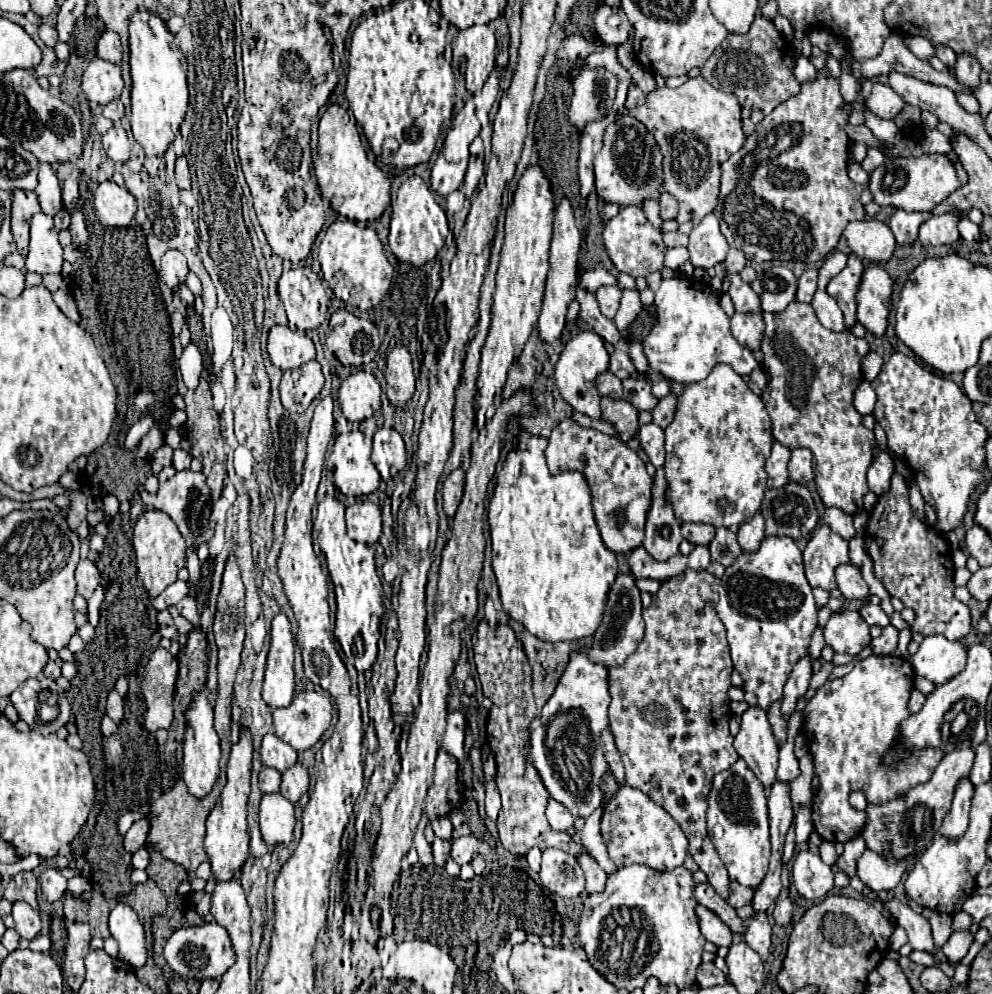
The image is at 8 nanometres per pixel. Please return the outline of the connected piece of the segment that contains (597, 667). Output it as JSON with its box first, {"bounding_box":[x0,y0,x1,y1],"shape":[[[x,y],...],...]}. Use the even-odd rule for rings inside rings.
{"bounding_box":[531,650,611,818],"shape":[[[585,650],[573,652],[555,694],[543,706],[541,724],[531,728],[531,764],[539,770],[551,798],[571,808],[575,818],[587,818],[593,810],[603,806],[599,784],[609,766],[599,746],[599,736],[601,730],[609,726],[607,706],[611,696],[607,676],[607,668],[603,664],[591,664]]]}

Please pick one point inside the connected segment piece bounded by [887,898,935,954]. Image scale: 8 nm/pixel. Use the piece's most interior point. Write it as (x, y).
(917, 927)

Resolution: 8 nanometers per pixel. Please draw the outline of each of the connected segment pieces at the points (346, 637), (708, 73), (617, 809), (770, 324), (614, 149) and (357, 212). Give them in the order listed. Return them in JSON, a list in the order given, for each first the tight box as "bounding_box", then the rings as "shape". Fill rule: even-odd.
[{"bounding_box":[317,496,383,672],"shape":[[[325,496],[317,504],[317,538],[323,554],[327,556],[329,576],[335,586],[337,596],[337,624],[335,638],[339,640],[345,658],[357,668],[357,672],[365,672],[373,666],[377,658],[377,640],[379,640],[379,624],[383,618],[383,586],[377,568],[375,568],[375,550],[367,544],[357,544],[345,532],[345,506],[335,496]]]},{"bounding_box":[701,16,801,114],"shape":[[[757,16],[747,34],[729,34],[723,44],[711,54],[711,58],[701,68],[701,76],[721,88],[723,92],[735,94],[741,106],[751,110],[761,110],[769,114],[775,106],[791,96],[797,96],[801,84],[793,76],[793,50],[787,40],[775,30],[771,20]]]},{"bounding_box":[601,784,687,872],"shape":[[[623,784],[611,802],[605,804],[601,818],[601,836],[607,844],[609,858],[617,866],[645,864],[659,872],[671,871],[683,865],[687,858],[687,838],[679,824],[649,796]]]},{"bounding_box":[761,300,879,514],"shape":[[[793,300],[783,312],[763,314],[765,338],[761,352],[765,354],[765,368],[771,380],[761,394],[765,408],[773,422],[773,436],[787,448],[807,448],[815,458],[815,482],[817,492],[825,506],[837,506],[847,514],[855,514],[863,508],[863,498],[867,488],[867,470],[879,452],[875,434],[867,430],[861,422],[861,414],[853,406],[853,392],[863,382],[861,358],[869,352],[869,344],[863,338],[855,338],[847,332],[833,332],[821,326],[815,310],[809,304],[799,304]]]},{"bounding_box":[595,114,663,208],"shape":[[[623,114],[613,124],[607,126],[603,148],[595,156],[595,184],[597,196],[605,202],[617,202],[621,208],[639,206],[645,200],[659,200],[663,188],[663,154],[653,134],[633,116]]]},{"bounding_box":[313,104,391,222],"shape":[[[329,104],[319,120],[319,146],[313,168],[321,196],[327,198],[335,212],[345,216],[347,220],[355,222],[377,220],[389,206],[391,182],[381,168],[367,160],[365,148],[359,138],[359,130],[351,122],[347,110],[341,108],[339,104]]]}]

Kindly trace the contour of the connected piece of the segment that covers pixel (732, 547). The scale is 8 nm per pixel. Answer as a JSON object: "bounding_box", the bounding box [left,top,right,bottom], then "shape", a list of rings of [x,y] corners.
{"bounding_box":[709,528,743,568],"shape":[[[727,528],[717,530],[715,538],[709,544],[709,550],[711,550],[711,560],[723,564],[725,568],[731,566],[737,560],[737,556],[743,554],[739,544],[737,544],[737,534],[733,534]]]}

